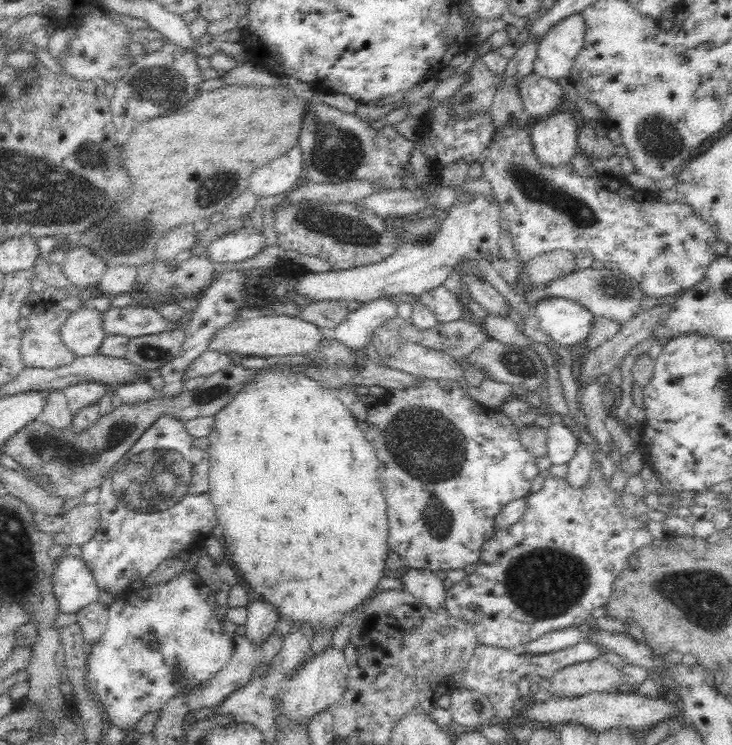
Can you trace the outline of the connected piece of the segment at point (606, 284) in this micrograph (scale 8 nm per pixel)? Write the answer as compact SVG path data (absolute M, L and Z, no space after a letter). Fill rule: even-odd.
M595 264L587 269L572 271L558 280L544 286L525 285L522 294L532 313L538 301L548 297L565 298L585 306L595 317L604 316L614 322L630 320L641 308L642 300L647 296L638 283L620 269L610 265Z

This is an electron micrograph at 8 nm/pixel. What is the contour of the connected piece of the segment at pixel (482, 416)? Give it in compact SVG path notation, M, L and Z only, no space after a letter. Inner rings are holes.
M420 377L419 384L414 387L404 389L394 389L379 399L379 405L368 409L367 422L368 430L364 431L364 436L376 453L378 459L379 481L382 483L382 494L387 502L387 519L389 522L389 535L387 538L390 549L397 552L403 559L406 567L430 569L434 572L456 568L466 568L468 564L476 564L480 558L483 544L494 536L495 518L501 508L511 503L513 500L528 496L532 480L538 475L536 457L522 446L519 439L519 431L514 423L503 411L496 411L483 404L478 404L472 397L465 396L458 381L454 380L430 380Z

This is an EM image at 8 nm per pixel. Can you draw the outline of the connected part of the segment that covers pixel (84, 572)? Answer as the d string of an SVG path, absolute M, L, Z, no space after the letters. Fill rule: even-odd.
M64 556L53 570L53 592L61 612L76 614L99 599L99 586L81 557Z

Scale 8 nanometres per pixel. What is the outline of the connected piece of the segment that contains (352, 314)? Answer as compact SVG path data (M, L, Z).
M380 296L380 298L376 298L376 300L363 303L360 308L350 311L344 322L341 322L336 328L333 328L335 339L345 344L350 352L359 350L359 352L365 353L366 345L371 344L373 332L380 327L381 324L397 316L397 304L398 301L392 301L391 296Z

